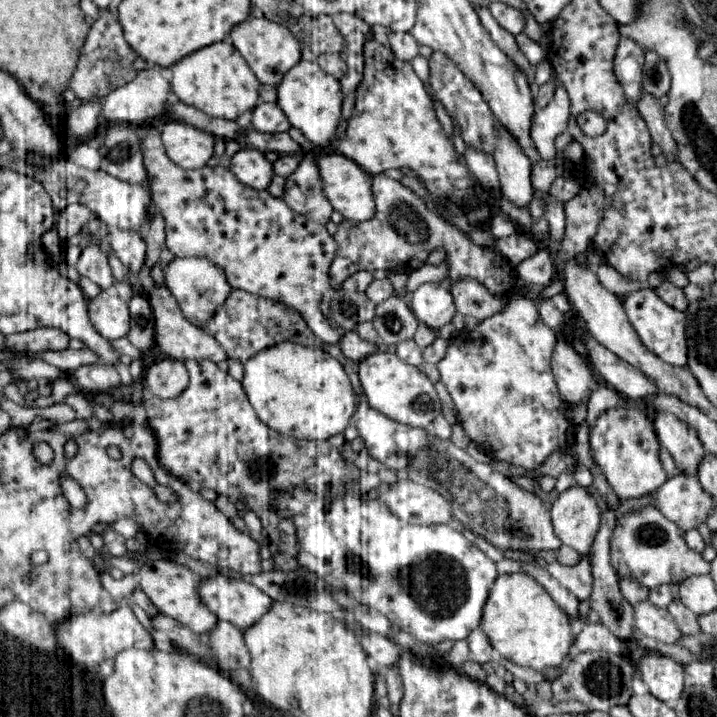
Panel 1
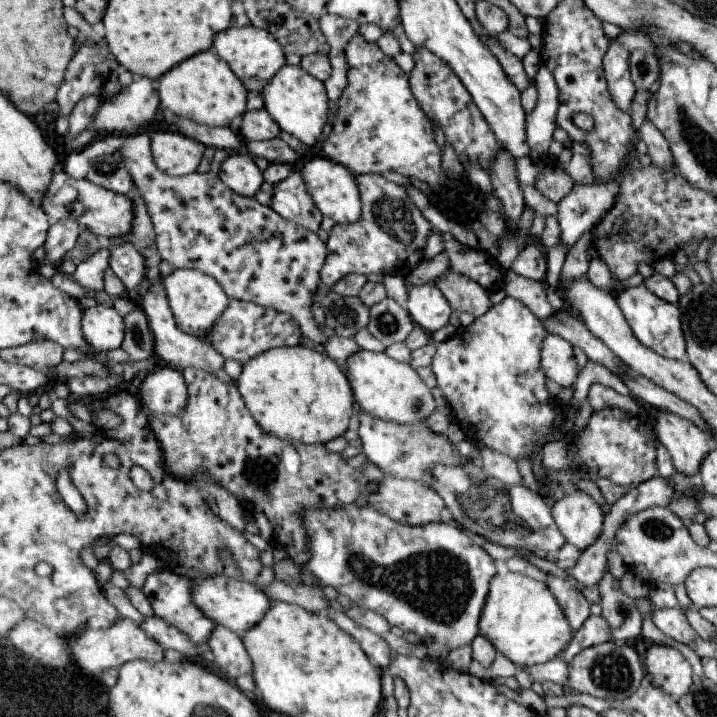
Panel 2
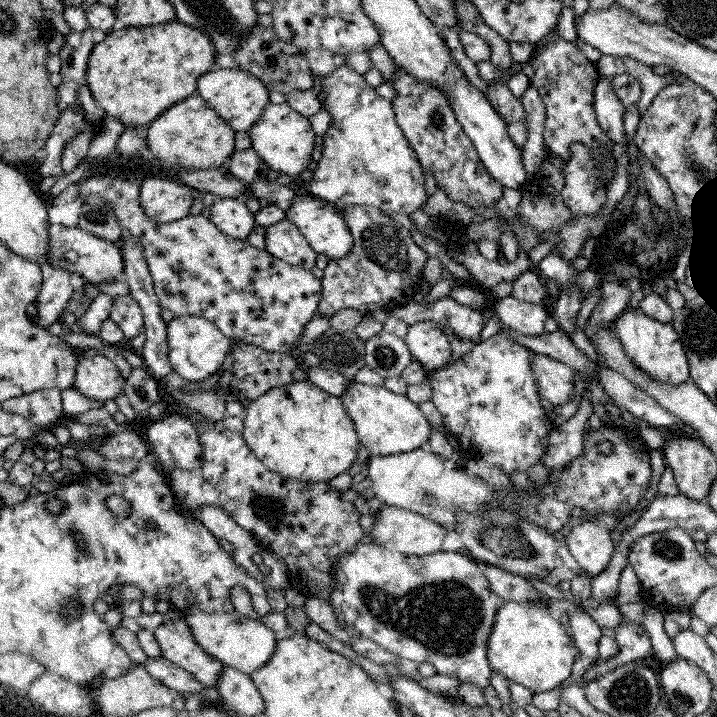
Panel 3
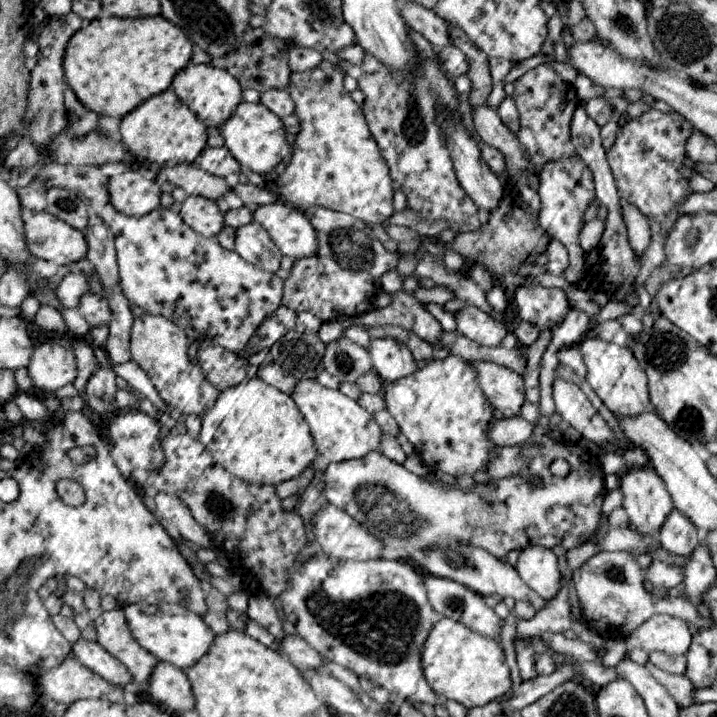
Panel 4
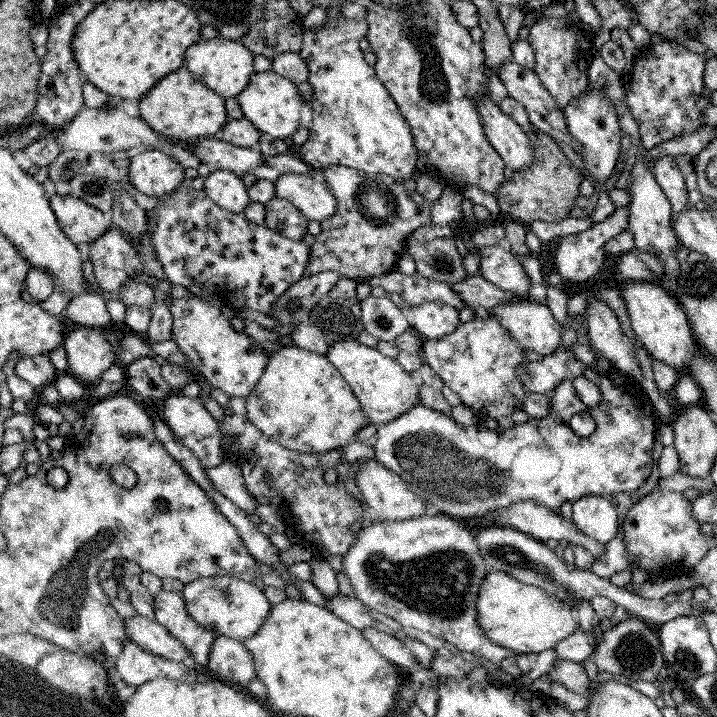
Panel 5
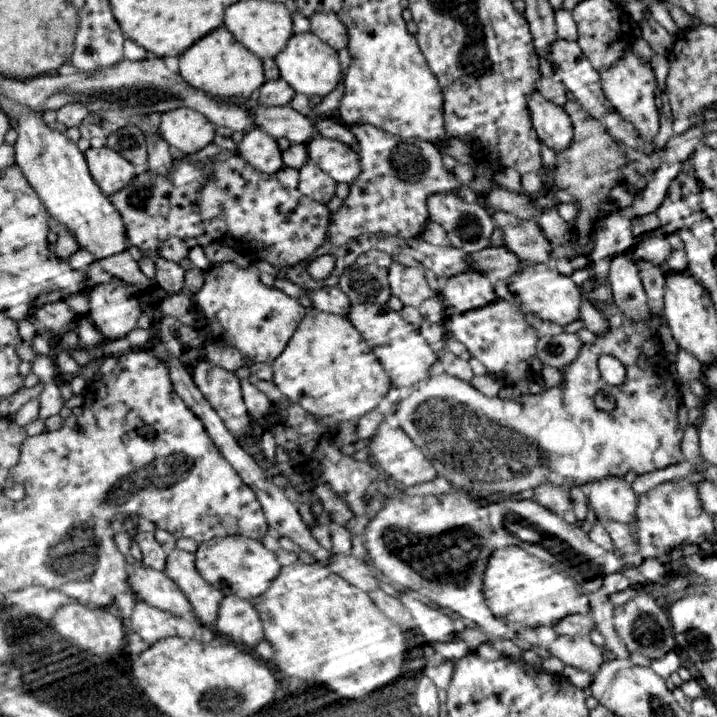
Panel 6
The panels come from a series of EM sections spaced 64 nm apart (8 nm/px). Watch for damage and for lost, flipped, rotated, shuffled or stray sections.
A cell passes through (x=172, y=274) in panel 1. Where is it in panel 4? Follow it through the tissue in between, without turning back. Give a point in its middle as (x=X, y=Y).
(x=161, y=348)

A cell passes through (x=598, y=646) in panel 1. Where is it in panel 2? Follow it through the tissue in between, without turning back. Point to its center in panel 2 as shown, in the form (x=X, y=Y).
(x=596, y=631)

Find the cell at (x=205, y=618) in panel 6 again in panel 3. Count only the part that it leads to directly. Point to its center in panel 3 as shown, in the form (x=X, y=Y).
(x=176, y=641)

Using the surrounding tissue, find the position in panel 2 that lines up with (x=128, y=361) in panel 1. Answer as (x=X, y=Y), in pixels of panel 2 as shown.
(x=125, y=371)

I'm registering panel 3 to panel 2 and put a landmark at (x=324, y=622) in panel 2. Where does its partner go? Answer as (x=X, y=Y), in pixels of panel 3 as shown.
(x=339, y=659)

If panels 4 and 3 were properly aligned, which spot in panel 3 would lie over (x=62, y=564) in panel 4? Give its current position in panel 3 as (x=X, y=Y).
(x=116, y=577)

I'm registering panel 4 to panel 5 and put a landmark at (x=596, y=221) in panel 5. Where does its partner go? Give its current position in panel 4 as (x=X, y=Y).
(x=566, y=279)

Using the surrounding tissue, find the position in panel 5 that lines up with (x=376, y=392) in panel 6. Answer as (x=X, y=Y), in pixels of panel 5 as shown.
(x=353, y=426)

